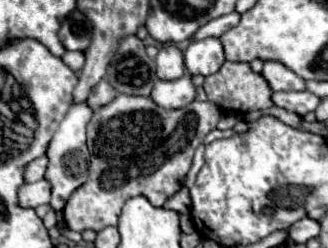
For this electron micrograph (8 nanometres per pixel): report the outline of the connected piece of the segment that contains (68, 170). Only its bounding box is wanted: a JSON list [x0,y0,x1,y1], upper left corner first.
[45,102,93,210]

